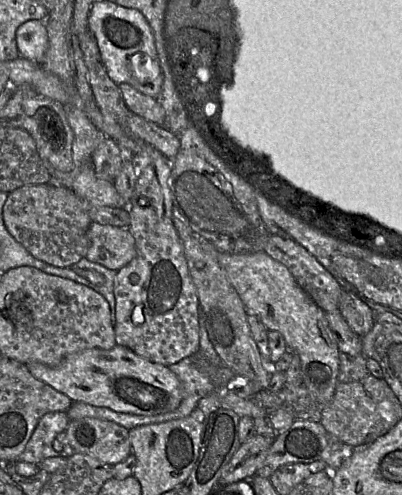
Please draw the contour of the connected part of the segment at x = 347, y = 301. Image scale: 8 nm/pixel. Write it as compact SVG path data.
M343 289L338 311L359 337L365 336L373 327L375 313L356 295Z

